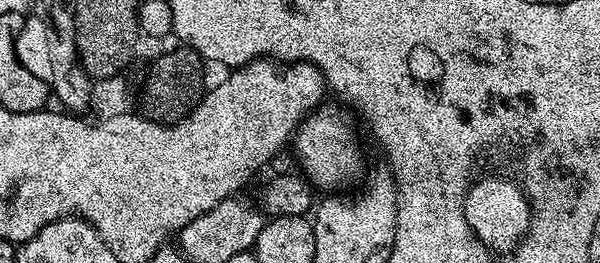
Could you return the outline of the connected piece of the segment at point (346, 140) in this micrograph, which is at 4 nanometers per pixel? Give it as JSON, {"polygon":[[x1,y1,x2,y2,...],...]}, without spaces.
{"polygon":[[328,106,307,117,301,127,297,129,295,145,297,144,297,160,301,163,300,171,314,189,331,188,327,190,337,190,340,184,345,184,361,168,361,152,357,149,357,136,353,133,353,128,349,125,349,120,341,112,336,112]]}

